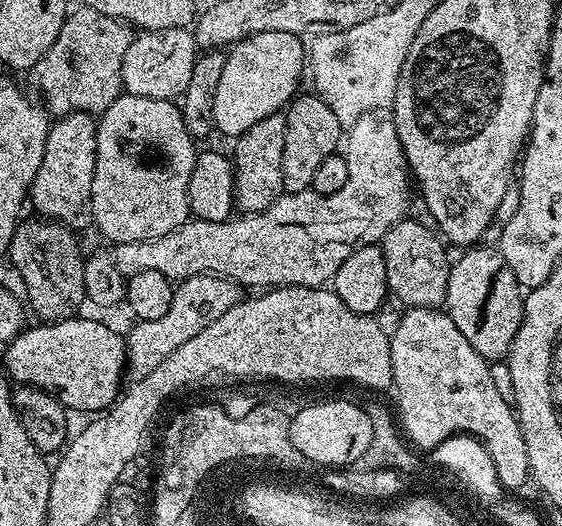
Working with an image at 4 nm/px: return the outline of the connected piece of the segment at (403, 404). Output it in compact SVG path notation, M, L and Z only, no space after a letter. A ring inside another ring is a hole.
M412 307L403 312L394 331L392 327L389 332L389 336L392 373L394 374L392 387L393 390L398 390L396 411L398 415L402 414L400 427L405 438L411 444L414 442L418 447L431 449L450 435L459 433L473 435L491 454L502 486L506 489L524 486L526 479L528 483L530 475L530 462L524 445L524 437L522 430L518 428L517 414L508 402L507 396L499 393L496 385L492 385L490 363L483 359L480 353L476 353L472 345L468 345L464 333L456 329L456 321L452 321L452 317L446 314L445 310L433 307Z

